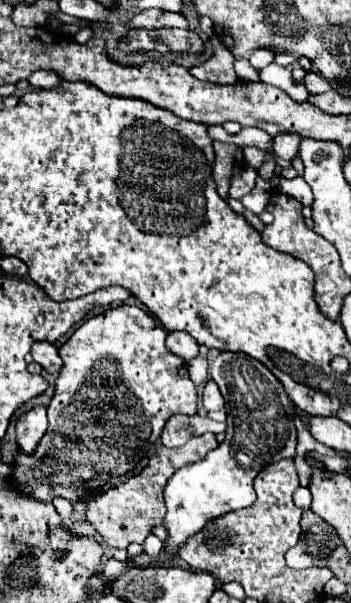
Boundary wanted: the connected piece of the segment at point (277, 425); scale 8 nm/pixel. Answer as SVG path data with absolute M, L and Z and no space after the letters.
M219 352L211 362L209 372L225 398L227 436L201 462L179 468L167 482L165 528L169 532L169 540L165 542L165 550L169 554L177 554L179 546L199 532L209 520L231 510L251 506L257 498L253 492L253 480L259 470L263 470L265 464L269 466L269 462L295 456L295 406L289 402L281 382L277 382L267 366L247 354Z

